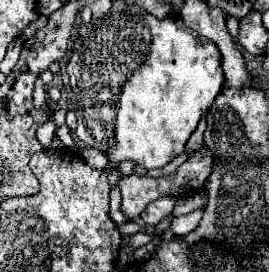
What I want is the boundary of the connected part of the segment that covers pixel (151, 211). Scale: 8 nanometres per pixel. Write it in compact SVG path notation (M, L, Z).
M163 197L152 201L141 215L146 225L158 225L164 217L172 213L176 205L176 199L173 197Z

